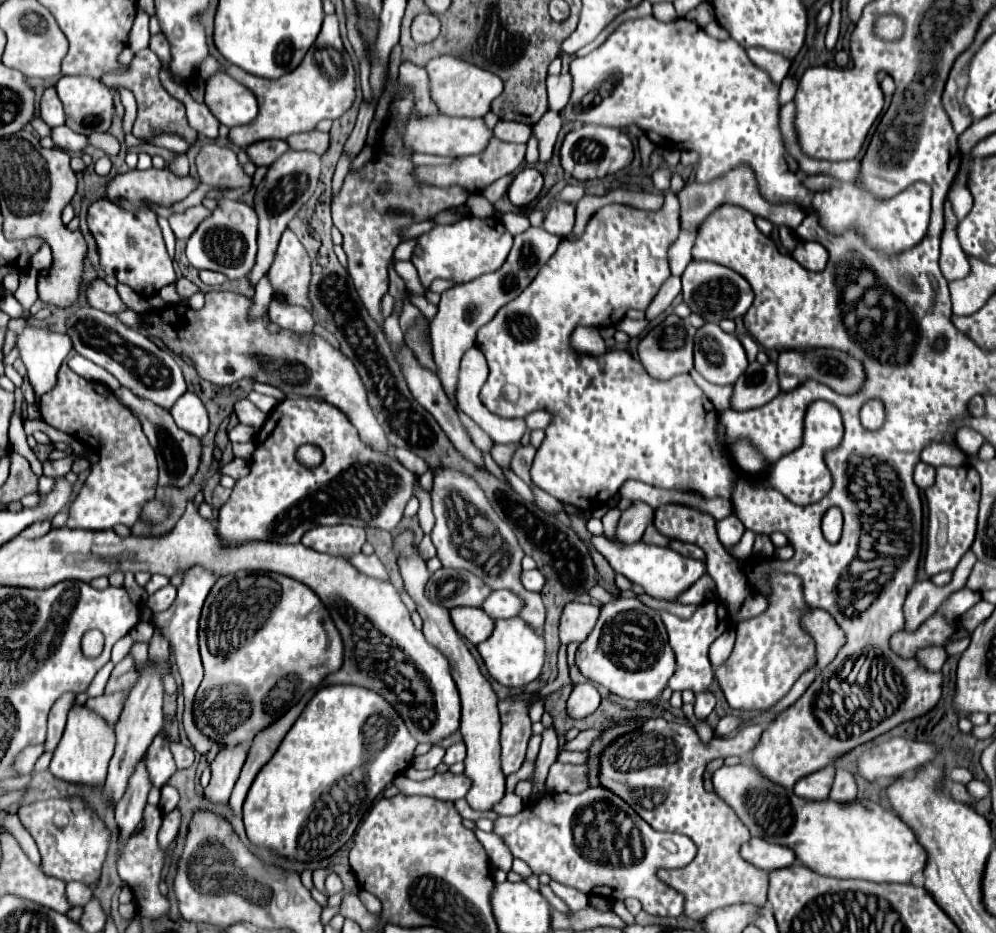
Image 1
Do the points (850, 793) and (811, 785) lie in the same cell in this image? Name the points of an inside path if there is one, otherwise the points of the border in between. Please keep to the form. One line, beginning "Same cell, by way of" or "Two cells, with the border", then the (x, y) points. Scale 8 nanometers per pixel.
Two cells, with the border (829, 798), (834, 783), (834, 778), (836, 775), (836, 769)

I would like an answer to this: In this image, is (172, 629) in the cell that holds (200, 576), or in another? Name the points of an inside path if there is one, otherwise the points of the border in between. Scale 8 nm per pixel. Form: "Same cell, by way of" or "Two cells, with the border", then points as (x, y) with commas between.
Same cell, by way of (189, 609)

